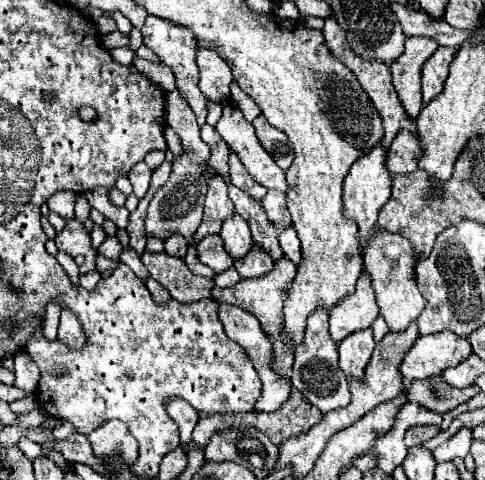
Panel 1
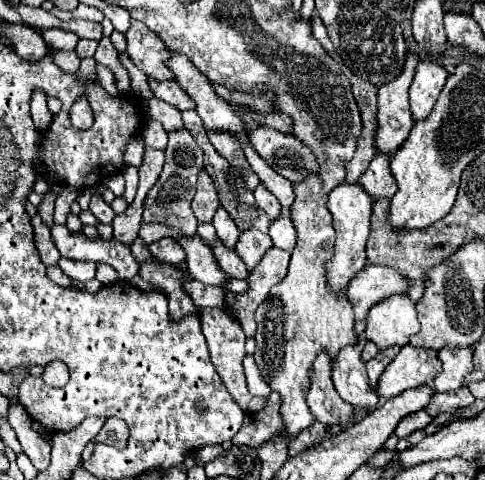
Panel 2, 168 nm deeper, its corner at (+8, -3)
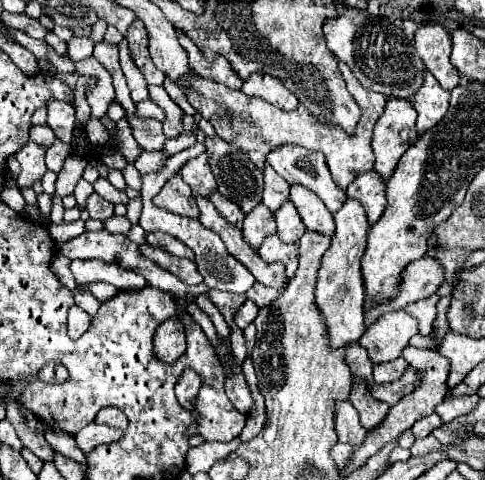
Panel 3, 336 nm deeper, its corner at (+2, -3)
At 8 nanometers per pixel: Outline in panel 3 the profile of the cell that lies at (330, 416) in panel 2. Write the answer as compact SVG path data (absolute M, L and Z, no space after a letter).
M342 401L336 407L336 433L340 443L350 443L354 447L364 443L366 429L358 421L358 411L350 401Z

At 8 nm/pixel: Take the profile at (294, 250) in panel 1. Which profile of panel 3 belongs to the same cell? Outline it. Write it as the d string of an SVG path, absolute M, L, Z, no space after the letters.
M286 201L274 213L274 219L278 223L278 237L282 241L286 241L286 243L296 243L304 235L304 231L306 231L306 227L304 227L304 223L302 223L296 207L290 201Z

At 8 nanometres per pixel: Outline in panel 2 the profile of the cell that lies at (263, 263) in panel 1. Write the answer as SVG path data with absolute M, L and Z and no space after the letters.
M252 229L252 231L240 233L240 239L236 243L236 253L246 263L246 267L252 271L260 263L260 259L264 257L264 251L268 251L270 247L272 247L270 235Z

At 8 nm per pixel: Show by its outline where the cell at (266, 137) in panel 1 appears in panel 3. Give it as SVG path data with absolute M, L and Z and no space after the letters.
M282 145L274 149L266 161L290 185L304 185L314 191L332 213L336 213L346 201L344 191L332 181L322 153L298 145Z

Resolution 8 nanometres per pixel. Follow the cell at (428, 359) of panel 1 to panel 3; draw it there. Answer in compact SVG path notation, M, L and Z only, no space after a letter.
M412 367L406 369L406 373L394 381L394 383L384 383L384 385L370 385L370 395L376 399L376 401L384 401L388 403L390 407L398 403L398 399L402 399L402 395L406 395L408 391L414 389L414 385L418 383L418 375Z

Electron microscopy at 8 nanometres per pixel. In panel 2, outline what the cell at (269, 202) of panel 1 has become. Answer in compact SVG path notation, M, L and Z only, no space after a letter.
M258 185L258 187L256 187L254 197L256 197L256 205L258 205L260 209L264 209L264 211L268 213L268 217L270 217L270 219L278 219L278 217L282 215L282 207L280 207L278 199L276 199L270 191L264 191L264 187L262 187L262 185Z

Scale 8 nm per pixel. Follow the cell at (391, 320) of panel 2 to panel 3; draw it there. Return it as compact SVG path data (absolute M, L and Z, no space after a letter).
M388 311L374 321L360 337L360 345L368 351L374 365L394 361L402 355L410 337L418 333L418 321L406 311Z

